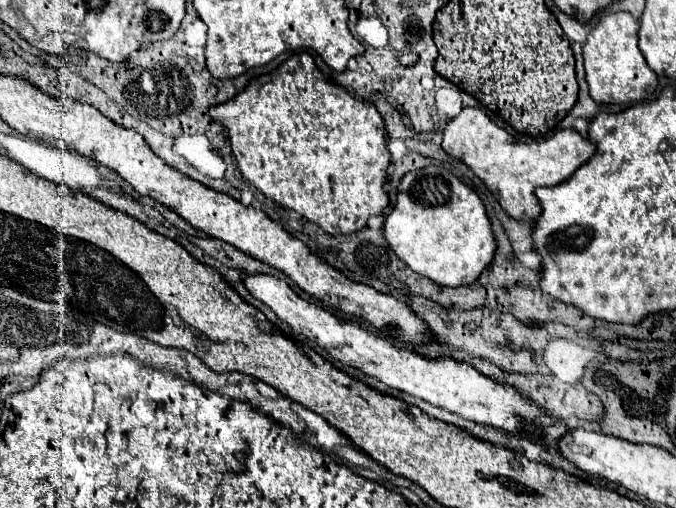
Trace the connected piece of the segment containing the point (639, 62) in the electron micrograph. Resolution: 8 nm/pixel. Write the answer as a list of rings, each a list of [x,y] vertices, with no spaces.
[[[616,12],[602,18],[602,22],[588,34],[582,48],[586,82],[590,96],[598,104],[634,104],[646,100],[658,86],[658,76],[646,64],[638,48],[640,24],[628,12]]]

